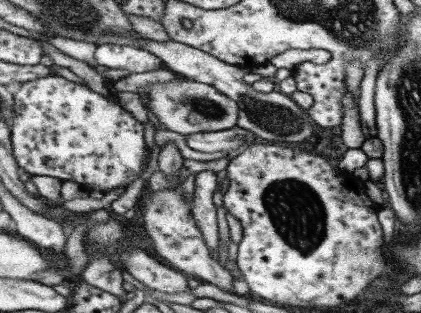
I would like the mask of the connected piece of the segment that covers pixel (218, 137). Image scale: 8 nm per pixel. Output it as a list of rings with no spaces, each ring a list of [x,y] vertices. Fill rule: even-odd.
[[[236,125],[217,132],[188,134],[186,136],[186,145],[190,146],[190,149],[204,153],[222,151],[228,155],[244,143],[254,143],[255,138],[256,135],[252,131]]]

